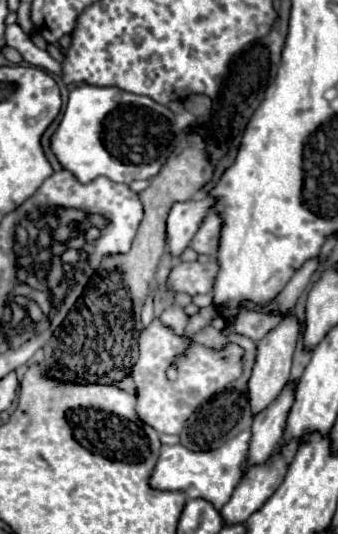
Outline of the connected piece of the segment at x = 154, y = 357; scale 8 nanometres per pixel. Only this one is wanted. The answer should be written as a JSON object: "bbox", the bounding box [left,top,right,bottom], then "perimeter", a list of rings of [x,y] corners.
{"bbox":[131,318,243,434],"perimeter":[[[157,318],[139,336],[139,358],[131,368],[131,376],[137,386],[137,414],[147,426],[157,432],[179,434],[185,420],[195,412],[201,402],[205,402],[211,394],[223,390],[241,374],[239,358],[243,350],[239,350],[239,346],[227,346],[223,352],[213,352],[205,346],[193,344],[191,352],[187,356],[181,356],[177,364],[179,376],[171,382],[167,380],[165,370],[177,354],[185,352],[185,348],[185,340],[181,336],[175,336]]]}

